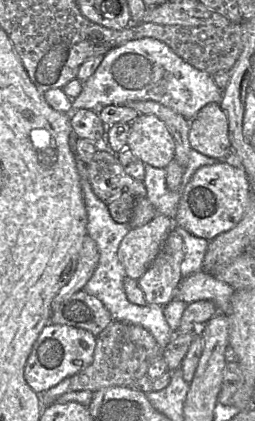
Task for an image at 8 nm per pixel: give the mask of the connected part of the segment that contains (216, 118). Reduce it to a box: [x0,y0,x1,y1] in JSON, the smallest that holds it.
[189,103,230,160]

